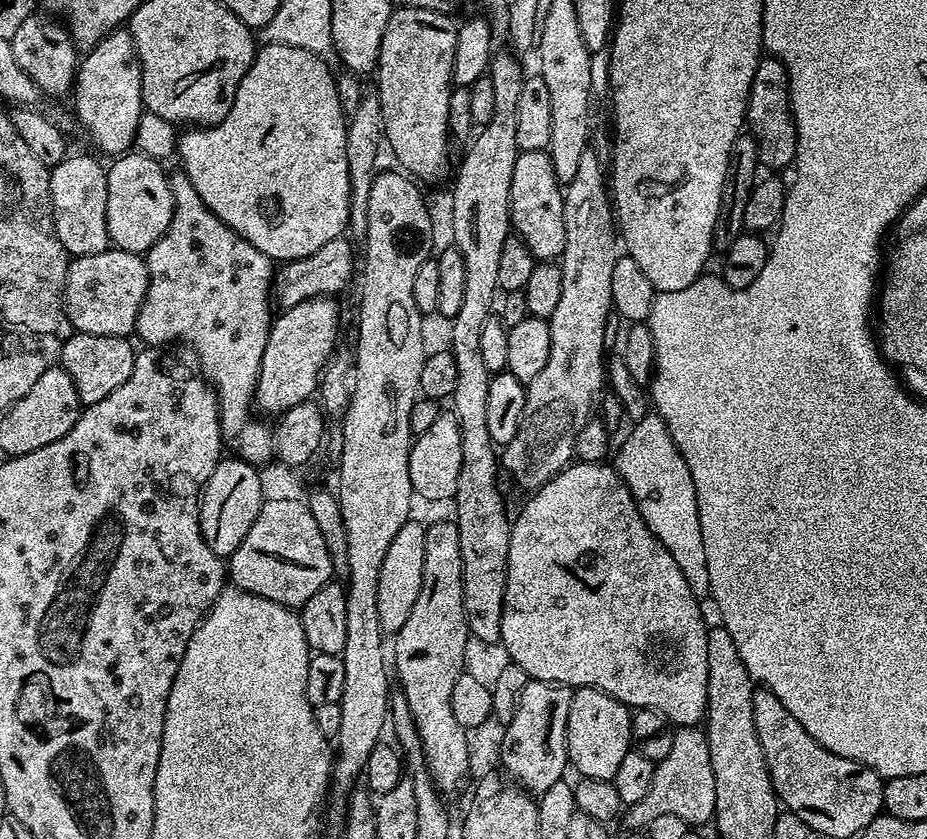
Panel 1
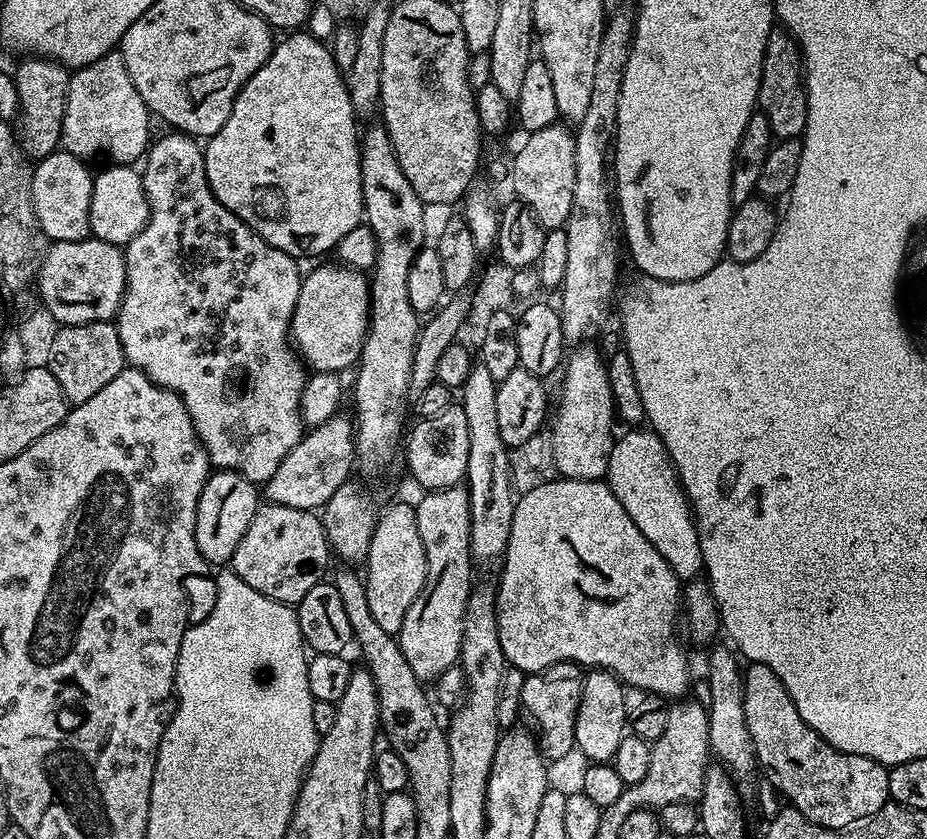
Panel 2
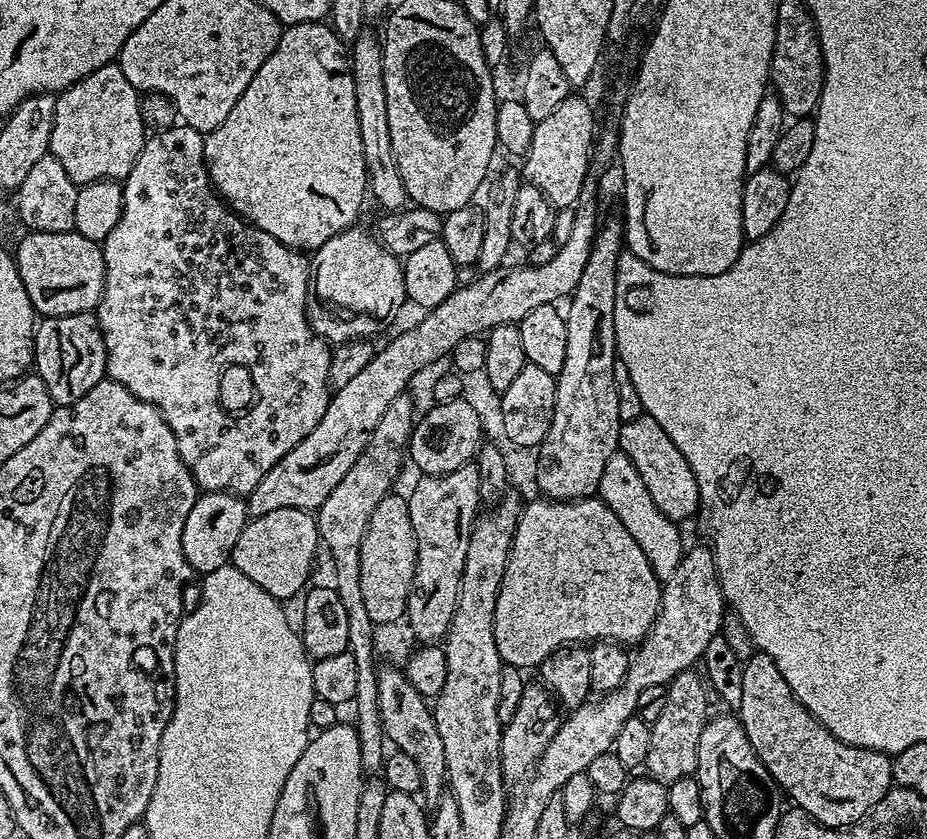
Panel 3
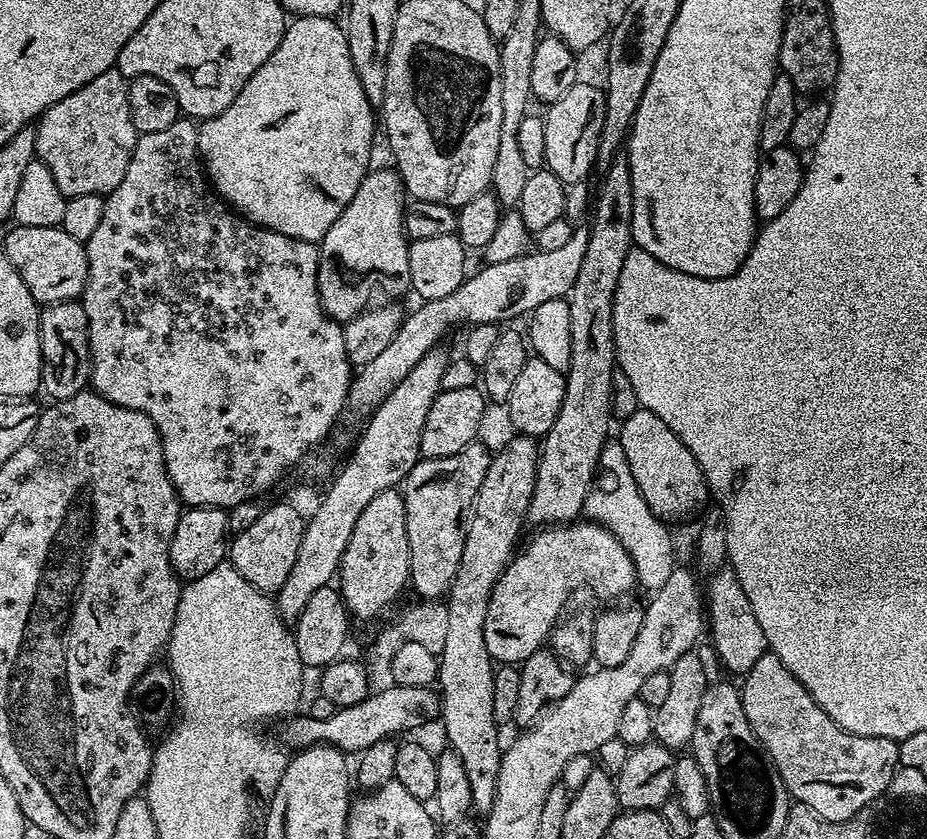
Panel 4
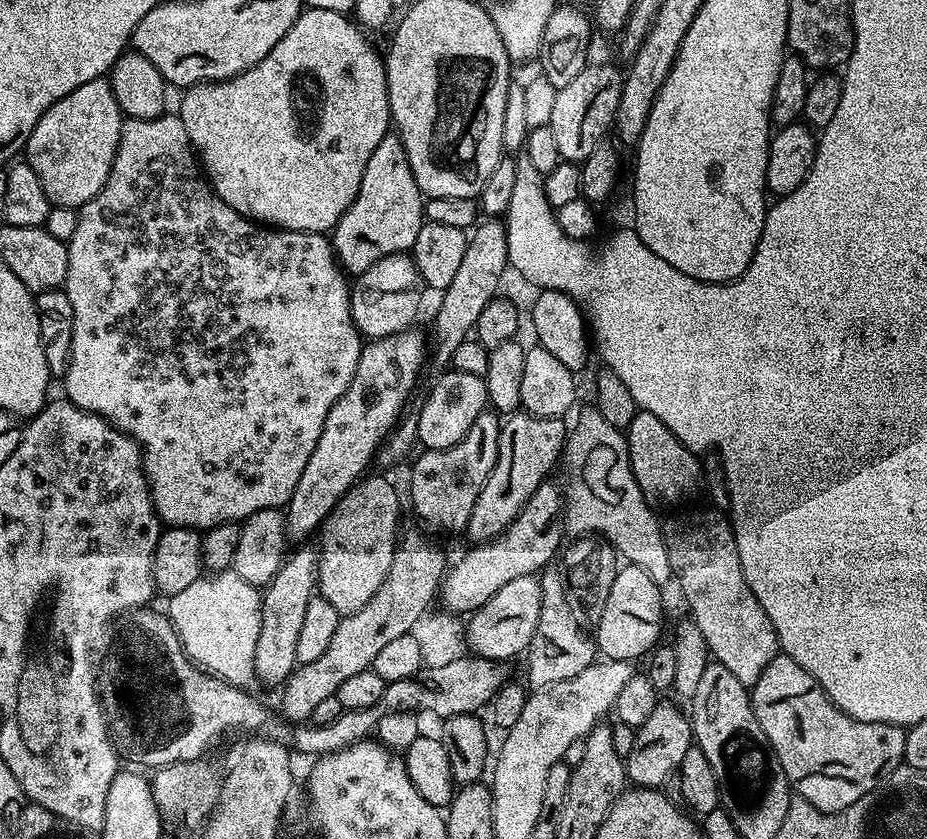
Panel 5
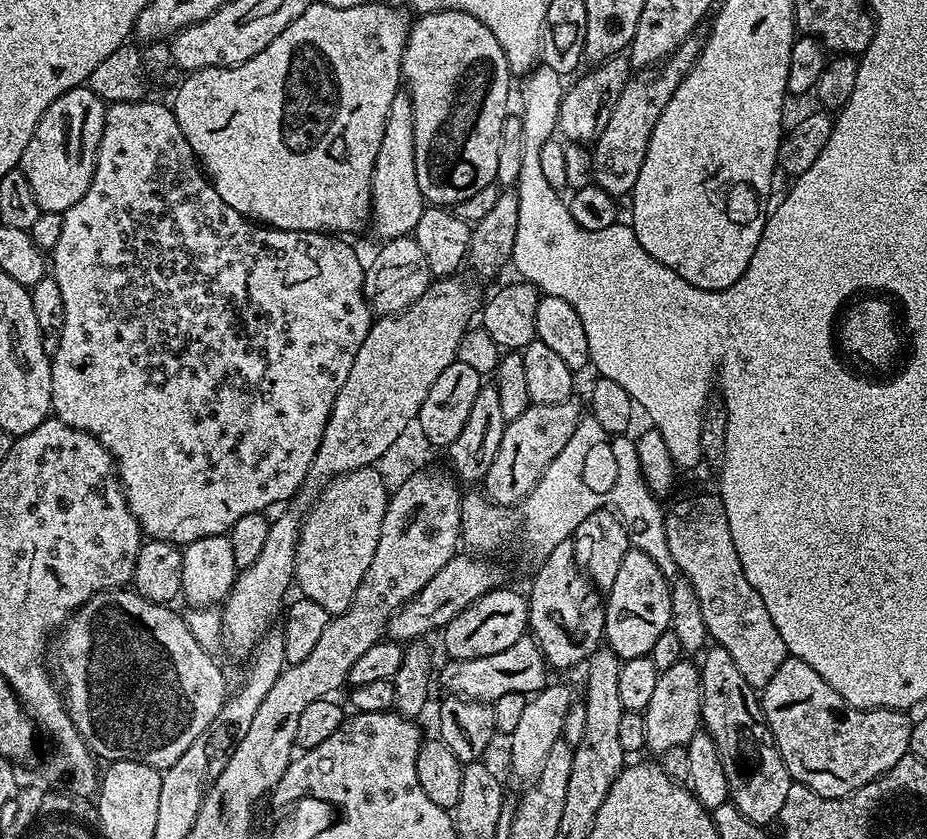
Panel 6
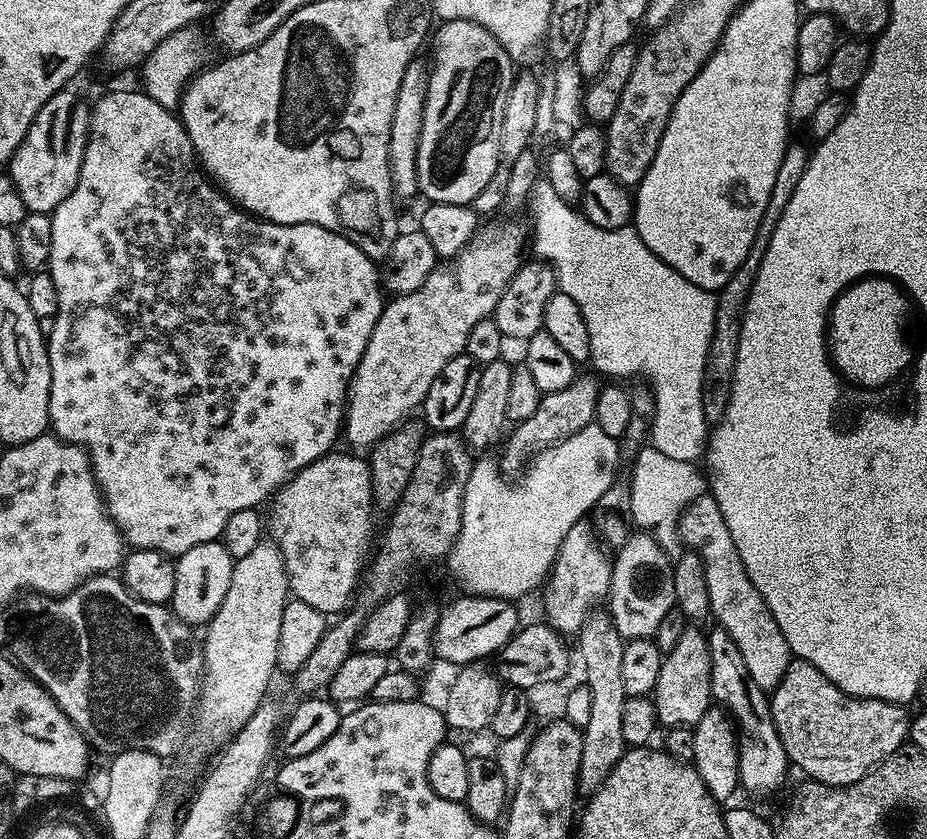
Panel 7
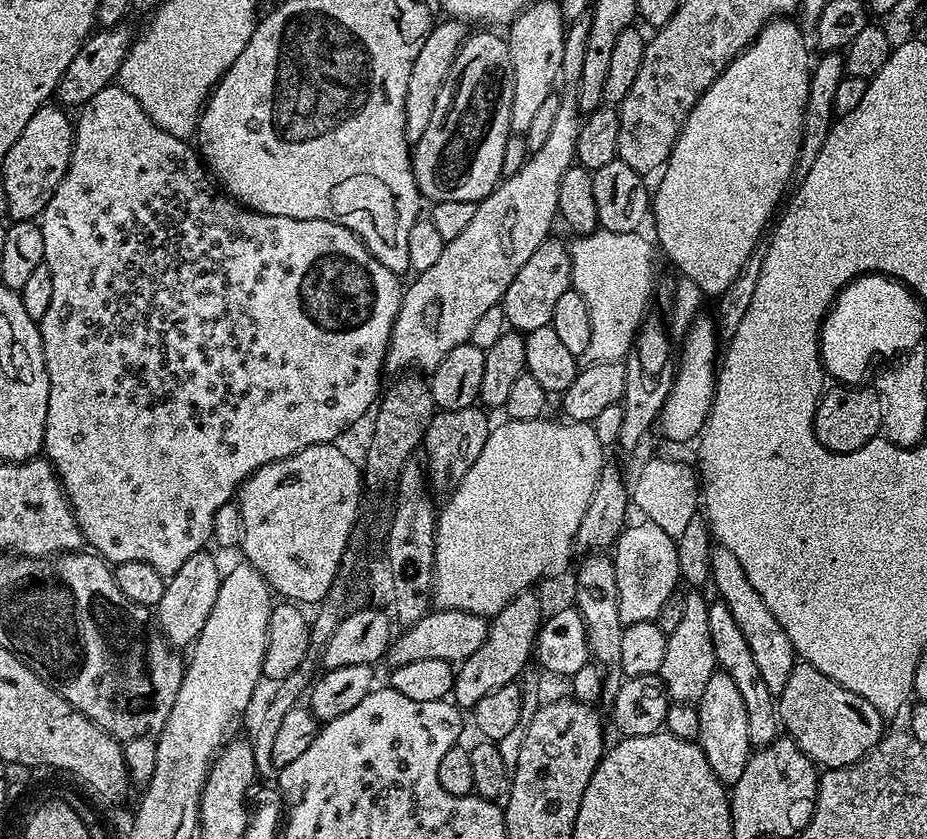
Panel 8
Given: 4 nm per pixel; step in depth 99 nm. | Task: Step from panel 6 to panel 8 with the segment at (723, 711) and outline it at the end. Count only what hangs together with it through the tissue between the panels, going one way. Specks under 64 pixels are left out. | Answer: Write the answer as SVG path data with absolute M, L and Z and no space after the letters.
M716 598L708 605L710 610L710 642L714 642L714 654L719 671L730 674L734 678L734 686L738 686L738 694L742 694L742 702L746 702L746 722L750 722L750 742L753 746L763 746L777 739L782 725L778 719L778 700L770 694L766 682L762 678L758 666L754 662L754 653L742 634L741 627L734 620L730 606Z

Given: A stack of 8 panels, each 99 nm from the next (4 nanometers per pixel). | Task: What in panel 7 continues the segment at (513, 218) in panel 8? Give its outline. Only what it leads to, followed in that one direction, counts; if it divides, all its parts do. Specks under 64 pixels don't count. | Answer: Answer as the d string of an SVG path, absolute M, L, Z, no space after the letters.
M500 220L497 224L488 224L488 222L481 223L480 227L476 229L476 233L470 238L470 242L466 242L466 246L462 251L454 259L448 258L443 262L437 263L434 271L426 278L426 282L422 282L422 286L418 286L418 290L408 292L405 296L393 295L385 303L382 314L374 326L374 334L370 334L370 342L366 342L366 350L356 367L356 375L350 381L346 401L346 419L342 425L346 436L348 432L348 440L350 443L365 444L365 446L378 443L387 432L392 431L397 425L409 419L415 413L412 412L415 408L417 411L423 405L426 394L430 394L430 385L434 383L434 378L438 378L438 374L442 374L442 366L446 366L446 362L450 362L450 358L454 358L464 352L466 338L470 338L470 330L474 330L477 322L489 319L495 313L496 307L498 306L498 298L502 298L502 294L506 290L510 278L514 278L514 274L519 270L520 265L525 263L526 255L524 256L524 247L529 247L529 244L530 228L527 223L524 225L520 220Z

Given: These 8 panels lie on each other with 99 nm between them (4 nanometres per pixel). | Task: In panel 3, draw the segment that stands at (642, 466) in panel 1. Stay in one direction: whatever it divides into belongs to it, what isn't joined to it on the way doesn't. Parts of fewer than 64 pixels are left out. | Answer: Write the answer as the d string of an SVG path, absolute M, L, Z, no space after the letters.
M616 451L610 462L606 462L598 496L606 506L610 506L610 510L614 510L614 514L618 514L618 522L630 530L634 542L642 546L642 554L646 554L654 574L661 582L668 580L670 574L674 574L674 569L685 563L684 540L680 537L678 524L658 510L638 470L624 452Z

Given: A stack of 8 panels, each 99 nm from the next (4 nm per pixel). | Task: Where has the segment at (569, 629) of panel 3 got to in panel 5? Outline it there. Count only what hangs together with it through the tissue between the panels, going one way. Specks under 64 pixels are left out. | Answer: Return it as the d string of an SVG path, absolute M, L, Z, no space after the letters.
M536 576L514 578L514 582L506 582L506 586L502 586L494 598L490 598L467 617L467 647L480 659L497 662L505 662L519 652L520 655L527 653L530 638L538 626L538 610L541 606L540 582Z

